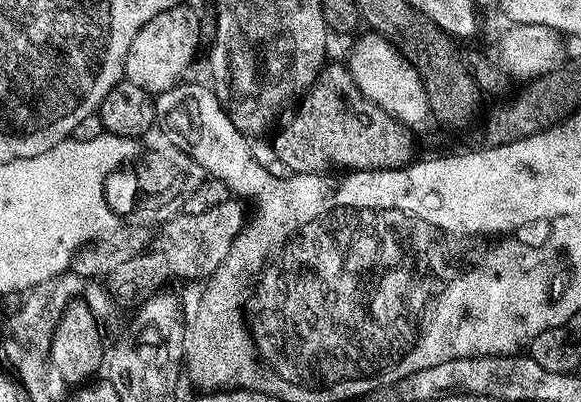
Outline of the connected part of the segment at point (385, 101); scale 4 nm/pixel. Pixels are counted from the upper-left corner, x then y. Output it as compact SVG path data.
M366 31L366 34L363 35L362 38L359 39L358 42L354 45L354 50L350 53L350 69L348 65L348 77L354 80L354 85L359 94L365 97L366 100L372 102L374 105L379 105L381 109L384 110L385 113L390 113L397 121L401 121L403 123L411 123L410 121L418 121L422 117L422 109L424 113L424 106L426 105L426 92L424 91L424 87L422 86L422 80L419 79L418 73L415 71L414 66L410 64L409 61L406 60L405 57L402 56L401 53L398 51L397 45L394 44L392 41L386 40L385 37L373 32L373 31Z

